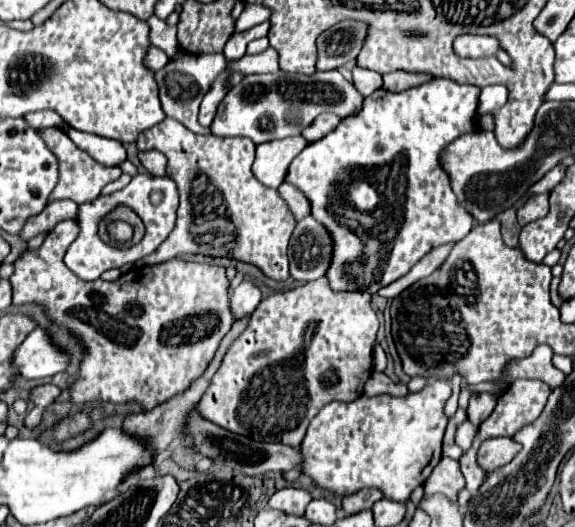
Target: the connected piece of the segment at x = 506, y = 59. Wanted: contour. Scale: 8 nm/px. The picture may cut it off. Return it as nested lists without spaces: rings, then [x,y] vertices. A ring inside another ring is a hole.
[[[458,35],[454,39],[454,51],[462,58],[482,58],[496,55],[496,58],[505,65],[511,64],[511,59],[506,51],[500,49],[500,43],[494,35]]]

